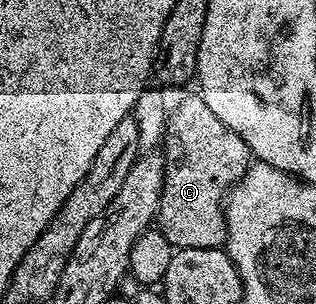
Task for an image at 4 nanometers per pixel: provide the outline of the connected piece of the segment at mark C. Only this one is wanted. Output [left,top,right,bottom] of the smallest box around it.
[155,98,253,250]

